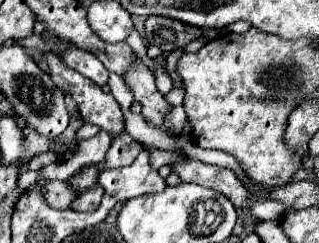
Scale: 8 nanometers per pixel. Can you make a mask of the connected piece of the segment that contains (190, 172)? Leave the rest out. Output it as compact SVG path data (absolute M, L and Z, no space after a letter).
M187 160L187 162L181 162L171 168L175 174L181 176L183 182L195 182L205 188L213 188L213 190L225 194L235 204L237 210L245 210L245 186L241 186L241 182L233 170L195 162L195 160Z

